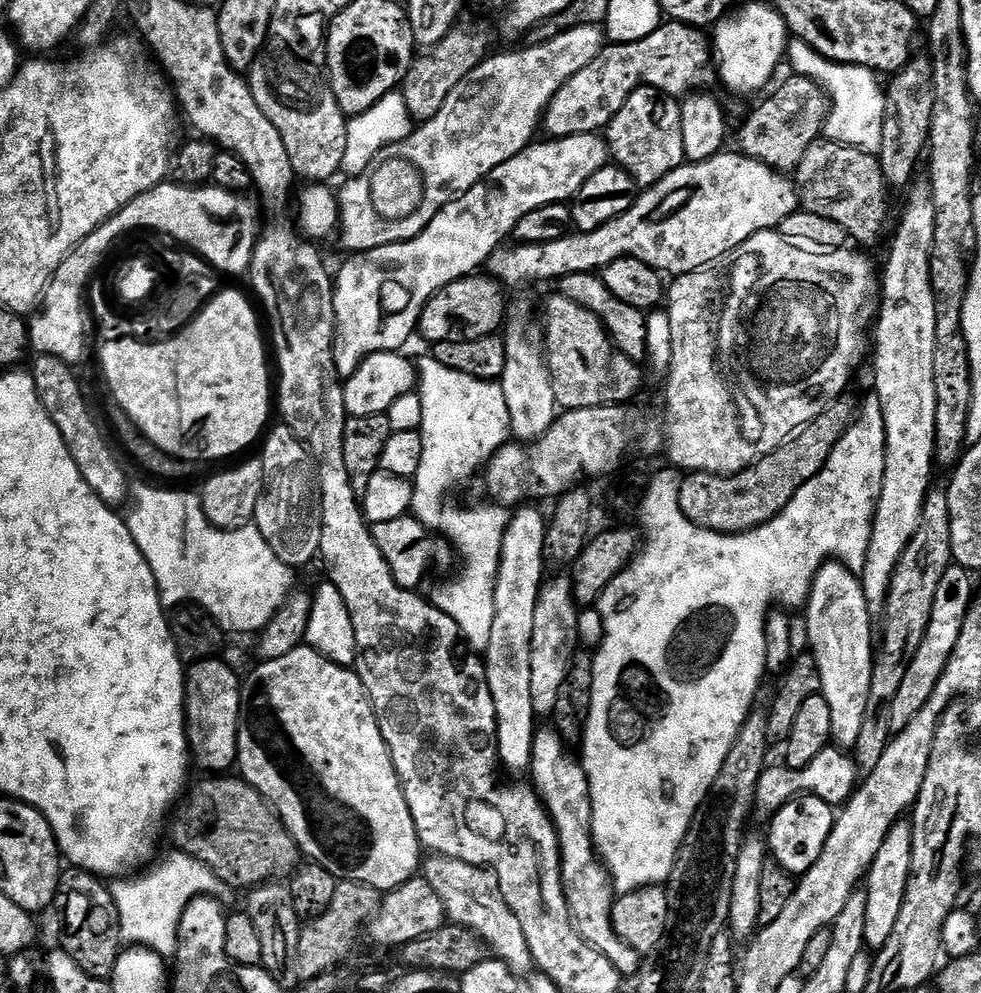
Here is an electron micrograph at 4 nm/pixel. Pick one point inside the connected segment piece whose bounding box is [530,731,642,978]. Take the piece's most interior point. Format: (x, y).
(564, 785)

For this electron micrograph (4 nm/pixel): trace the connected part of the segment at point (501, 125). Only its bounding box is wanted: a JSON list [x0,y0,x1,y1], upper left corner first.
[339,22,606,254]

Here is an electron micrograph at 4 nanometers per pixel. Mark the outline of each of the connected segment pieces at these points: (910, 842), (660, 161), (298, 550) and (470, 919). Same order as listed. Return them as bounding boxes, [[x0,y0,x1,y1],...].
[[865,819,914,950],[606,88,685,186],[254,427,324,570],[422,855,533,974]]

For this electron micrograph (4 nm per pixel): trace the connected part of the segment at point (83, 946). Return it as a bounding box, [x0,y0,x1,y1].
[60,866,122,977]

